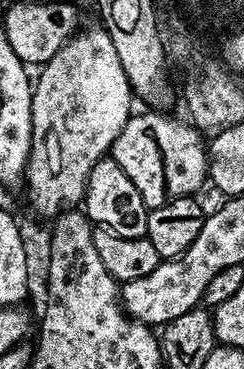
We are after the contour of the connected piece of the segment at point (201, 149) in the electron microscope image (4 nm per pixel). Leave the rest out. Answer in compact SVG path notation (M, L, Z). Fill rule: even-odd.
M142 110L139 114L131 115L130 120L127 124L122 127L120 134L116 134L116 142L110 148L108 153L109 159L112 159L116 162L116 166L120 166L120 170L124 170L124 174L128 174L128 182L132 182L132 186L136 186L136 190L140 193L140 198L144 198L144 206L146 209L159 208L164 206L169 200L178 200L181 196L193 197L194 192L198 192L202 188L202 183L205 185L208 180L208 144L204 139L204 136L199 132L192 123L187 122L186 120L173 120L172 117L166 116L170 114L163 114L158 110Z

